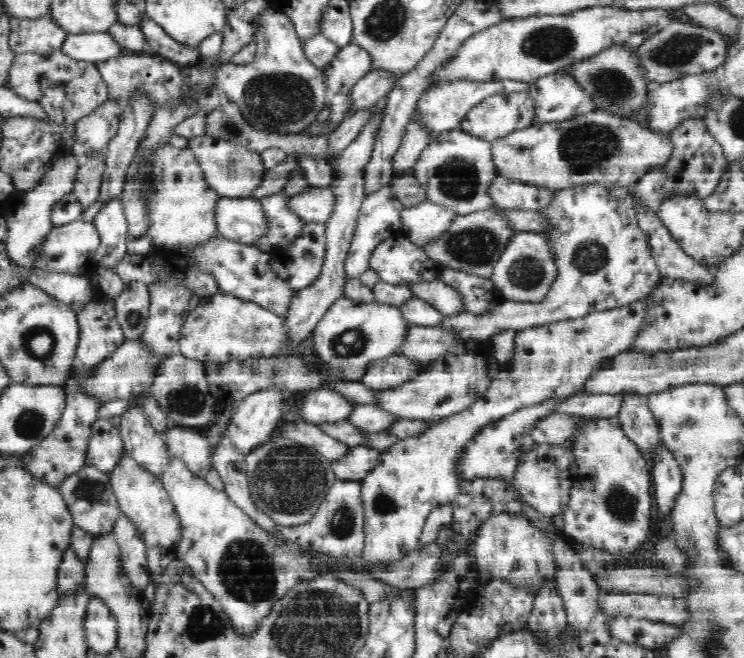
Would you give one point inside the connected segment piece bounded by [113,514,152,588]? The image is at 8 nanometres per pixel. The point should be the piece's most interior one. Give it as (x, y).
(129, 538)

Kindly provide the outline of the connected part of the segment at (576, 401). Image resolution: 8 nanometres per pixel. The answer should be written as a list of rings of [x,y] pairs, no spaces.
[[[588,394],[570,398],[560,406],[559,412],[568,414],[579,414],[592,419],[606,419],[618,417],[620,410],[626,404],[626,395],[618,394]]]

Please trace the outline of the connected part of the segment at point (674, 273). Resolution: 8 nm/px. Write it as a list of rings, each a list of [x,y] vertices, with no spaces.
[[[637,213],[640,230],[645,234],[652,256],[662,277],[698,281],[702,285],[712,282],[714,273],[690,260],[672,240],[656,214]]]

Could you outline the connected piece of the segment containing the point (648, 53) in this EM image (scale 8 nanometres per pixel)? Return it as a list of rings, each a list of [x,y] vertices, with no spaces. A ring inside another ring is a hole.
[[[672,21],[647,36],[640,47],[634,48],[638,69],[644,73],[644,83],[649,87],[667,84],[687,75],[703,74],[719,68],[726,58],[728,42],[720,32],[711,28],[693,26],[691,23]]]

